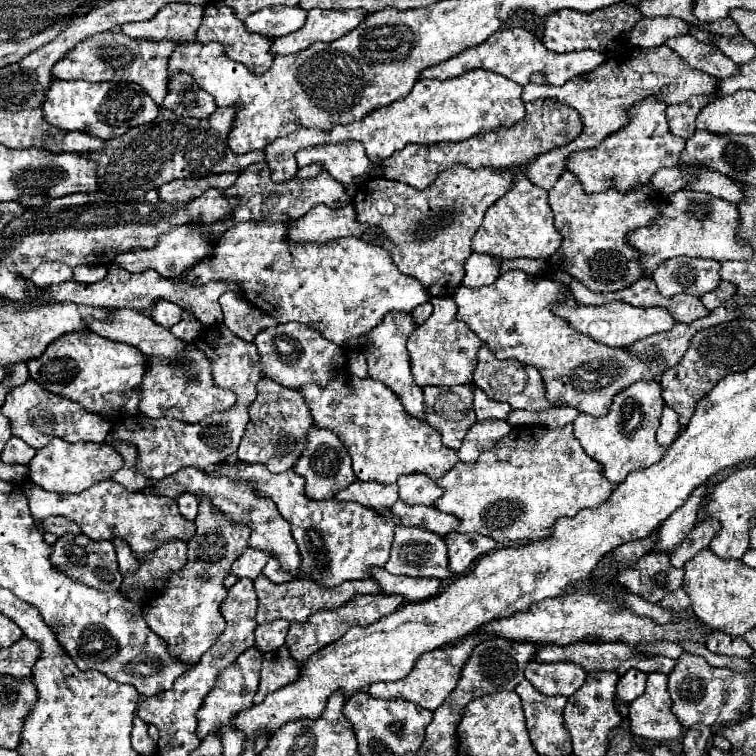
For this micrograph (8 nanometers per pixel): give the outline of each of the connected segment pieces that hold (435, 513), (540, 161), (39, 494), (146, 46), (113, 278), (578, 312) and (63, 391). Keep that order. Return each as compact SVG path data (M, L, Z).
M396 501L392 505L392 513L396 517L400 517L400 525L422 527L422 529L442 535L442 537L456 531L456 527L458 527L458 517L446 515L446 513L438 511L436 507L424 507L424 505L412 507L402 501Z
M666 45L664 47L654 47L654 49L632 47L632 49L628 49L620 55L610 57L606 63L602 63L602 67L596 67L592 73L578 75L578 77L566 81L562 87L528 83L522 89L522 99L524 101L536 101L536 99L544 99L544 97L558 99L558 101L574 107L580 113L582 123L584 123L584 131L572 143L538 155L538 159L534 159L526 167L526 175L534 185L550 191L554 187L554 183L558 181L558 177L562 175L568 155L574 153L574 151L582 151L582 149L592 149L606 135L622 129L628 123L626 109L632 107L636 101L648 97L648 95L656 95L666 105L674 105L674 103L682 103L684 99L688 99L692 95L712 95L716 91L716 83L718 83L718 79L688 67Z
M106 479L102 483L96 483L92 487L88 487L86 491L78 493L78 495L58 495L58 493L48 493L42 491L42 487L26 481L24 485L24 495L28 499L32 517L42 519L42 517L50 517L50 515L62 515L72 519L74 523L80 525L82 533L88 535L94 541L102 541L102 539L112 539L112 537L120 537L124 541L128 541L130 549L136 555L154 551L158 545L162 545L168 539L184 539L188 541L194 535L194 523L186 521L176 507L174 499L166 499L160 495L152 495L152 493L130 493L124 485Z
M98 33L78 43L64 59L60 59L52 73L56 79L66 81L134 81L162 105L168 81L168 59L178 43L150 43L150 39L130 39L122 33Z
M110 265L108 275L102 281L96 281L90 285L76 283L76 281L64 281L58 285L50 285L48 289L54 293L52 301L56 301L56 303L72 301L72 303L82 303L82 305L92 305L92 307L110 307L110 309L124 309L126 307L126 309L146 311L154 301L166 299L166 301L180 305L182 309L190 311L202 325L214 325L214 323L222 323L218 297L226 291L236 291L238 283L192 285L192 283L186 283L182 279L166 279L166 277L158 275L156 271L144 271L144 273L134 275L134 273L130 273L118 265Z
M568 293L566 303L562 303L560 307L554 307L554 313L560 315L562 319L566 319L576 331L592 337L594 341L608 345L608 347L626 347L638 339L644 339L648 335L656 335L656 333L664 333L670 331L670 327L676 323L674 317L660 307L652 307L652 309L644 309L644 307L634 307L634 305L626 305L622 301L614 301L614 303L606 303L600 307L594 305L578 305L574 303L572 295Z
M78 331L50 343L38 359L28 361L28 369L30 377L46 391L76 401L110 423L120 423L140 413L140 383L148 371L148 361L146 355L126 343L102 339L92 331Z

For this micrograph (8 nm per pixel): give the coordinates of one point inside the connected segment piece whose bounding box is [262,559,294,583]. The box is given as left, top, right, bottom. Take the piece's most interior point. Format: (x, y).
(272, 571)

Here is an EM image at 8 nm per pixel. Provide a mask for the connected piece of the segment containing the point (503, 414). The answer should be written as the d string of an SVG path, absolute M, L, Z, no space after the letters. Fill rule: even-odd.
M474 387L474 413L478 421L484 419L506 419L510 413L510 405L502 401L492 401L482 389Z

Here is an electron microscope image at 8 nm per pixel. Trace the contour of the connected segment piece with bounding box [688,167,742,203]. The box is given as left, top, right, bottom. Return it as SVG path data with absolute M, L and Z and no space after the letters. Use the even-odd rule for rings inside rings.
M700 167L698 179L694 179L688 187L694 189L694 191L706 191L706 193L710 193L714 197L720 197L720 199L726 199L726 201L732 201L732 203L742 201L740 183L734 183L730 177L714 173L714 171L708 171L704 167Z

